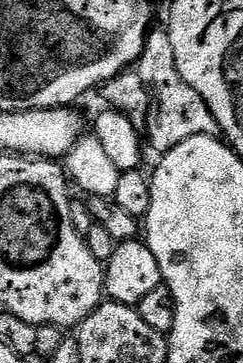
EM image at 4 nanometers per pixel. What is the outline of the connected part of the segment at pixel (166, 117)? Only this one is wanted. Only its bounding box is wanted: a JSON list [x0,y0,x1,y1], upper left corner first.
[136,29,220,156]

